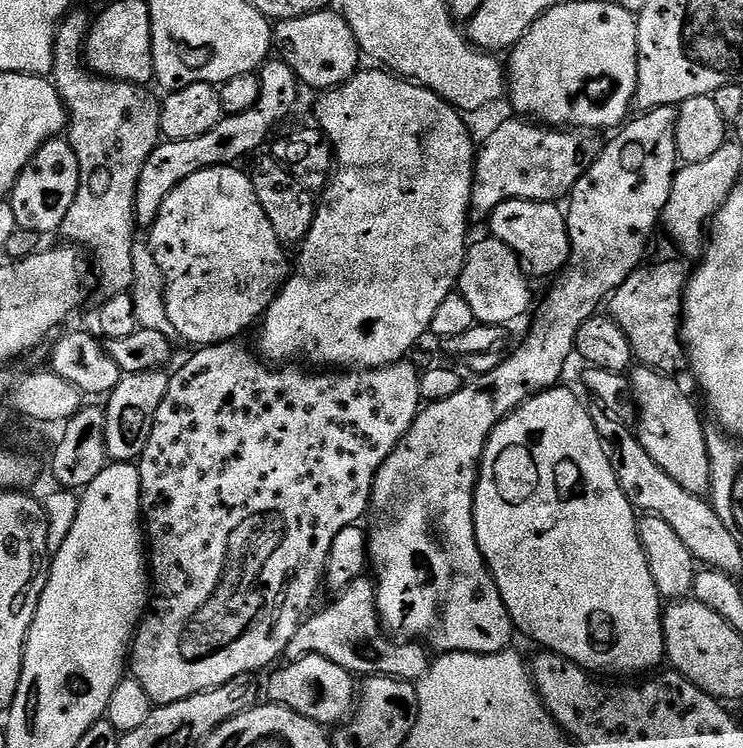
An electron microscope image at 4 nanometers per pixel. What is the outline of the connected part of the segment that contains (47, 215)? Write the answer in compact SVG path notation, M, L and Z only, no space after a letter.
M67 139L48 140L30 158L30 162L20 171L20 177L14 187L10 203L14 210L17 229L24 232L59 233L66 213L74 202L74 194L78 194L78 158L74 154Z

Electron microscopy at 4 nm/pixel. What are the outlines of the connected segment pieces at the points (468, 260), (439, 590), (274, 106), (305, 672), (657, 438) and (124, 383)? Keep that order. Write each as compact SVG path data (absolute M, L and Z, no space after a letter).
M487 238L471 245L464 257L464 269L460 275L458 291L466 298L474 318L482 324L511 326L519 316L528 312L532 304L532 288L528 285L529 273L514 250L501 240Z
M669 106L650 108L639 115L637 120L629 119L613 135L617 136L601 147L600 155L590 170L578 178L567 197L566 219L572 256L568 267L559 273L555 281L557 284L549 290L524 345L517 352L505 355L500 365L490 370L490 374L476 376L473 384L465 383L458 394L425 403L410 430L374 478L370 505L372 525L367 525L366 535L370 568L376 571L376 610L380 613L380 623L389 633L400 632L404 628L408 635L405 637L423 642L433 653L494 654L505 651L511 645L508 643L514 637L512 619L476 541L474 502L480 460L484 457L484 447L490 434L515 408L520 407L528 397L557 387L563 381L560 379L564 376L564 367L574 356L578 330L582 330L584 323L603 309L600 308L603 304L605 307L618 286L622 286L622 282L626 282L626 278L630 278L630 274L645 263L648 239L661 223L664 207L670 198L672 180L678 171L676 123L680 113Z
M282 58L265 60L258 69L258 75L260 97L254 107L246 110L246 114L225 116L218 126L214 126L214 130L202 134L202 138L164 140L157 144L146 166L142 166L142 174L136 187L136 223L141 229L151 229L152 223L162 210L162 202L166 202L168 195L179 184L186 182L190 174L198 174L207 168L235 165L240 162L236 160L250 155L251 152L259 153L261 151L259 148L264 143L264 147L269 143L270 137L277 131L275 128L291 114L302 88L294 70Z
M304 656L300 660L293 660L285 665L285 668L277 667L275 669L277 672L268 680L267 699L271 703L280 704L283 708L294 710L298 714L310 718L316 724L325 726L339 726L352 715L358 699L358 680L353 673L338 666L338 662L330 662L330 658L321 656Z
M636 366L631 369L632 397L636 403L638 417L634 431L636 437L642 442L642 450L646 450L646 454L650 454L650 458L654 458L654 462L658 462L658 466L666 470L666 474L670 474L670 478L674 478L674 482L678 482L682 490L690 490L690 494L695 496L707 497L712 491L712 483L710 482L710 454L706 450L704 433L706 421L700 417L700 412L696 409L695 402L688 397L687 390L676 380L679 379L675 375L655 372L652 368Z
M164 370L141 372L139 376L125 375L116 389L108 393L104 408L104 434L109 461L139 461L154 426L154 414L158 414L158 406L162 406L162 398L166 398L168 378L169 373Z

